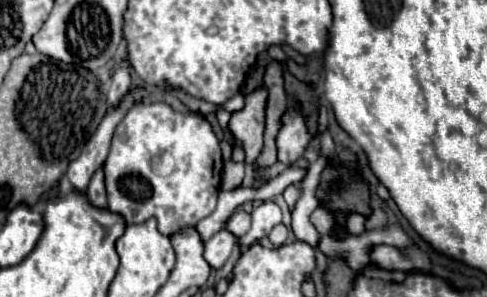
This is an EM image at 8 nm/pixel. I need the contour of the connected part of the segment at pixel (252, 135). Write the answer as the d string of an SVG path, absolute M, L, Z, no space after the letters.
M258 88L252 94L248 94L244 110L234 112L230 118L230 124L228 124L230 132L242 142L242 146L246 150L246 162L254 162L262 152L266 98L268 98L268 94L264 88Z

